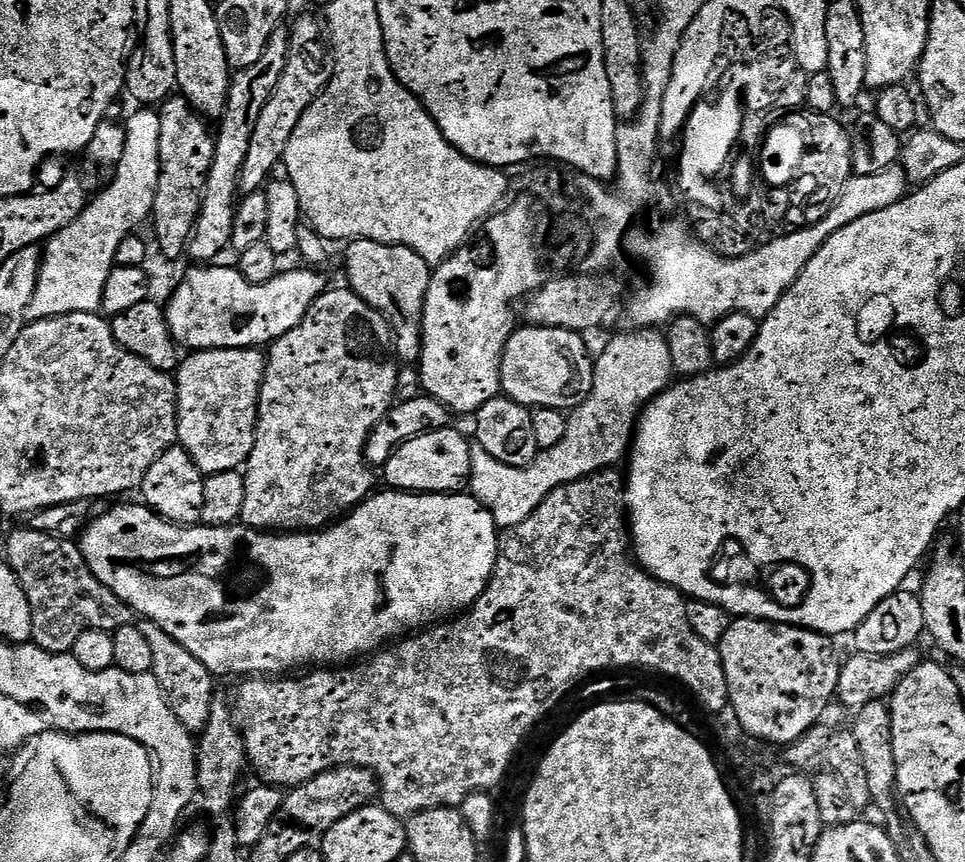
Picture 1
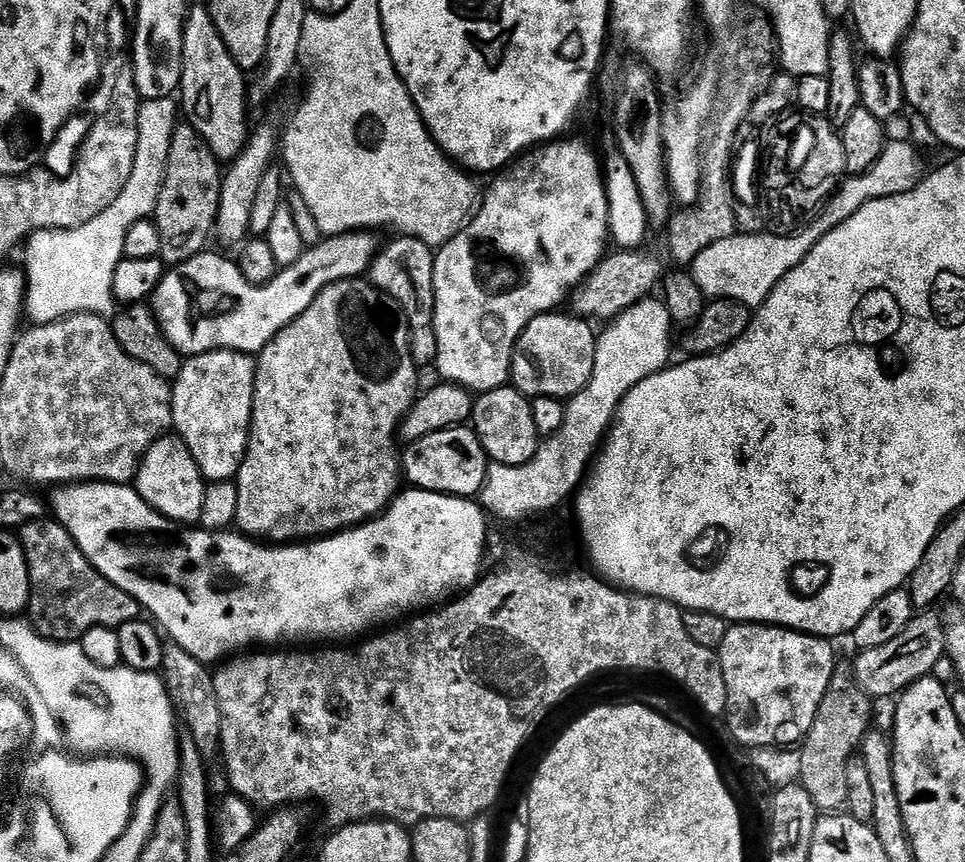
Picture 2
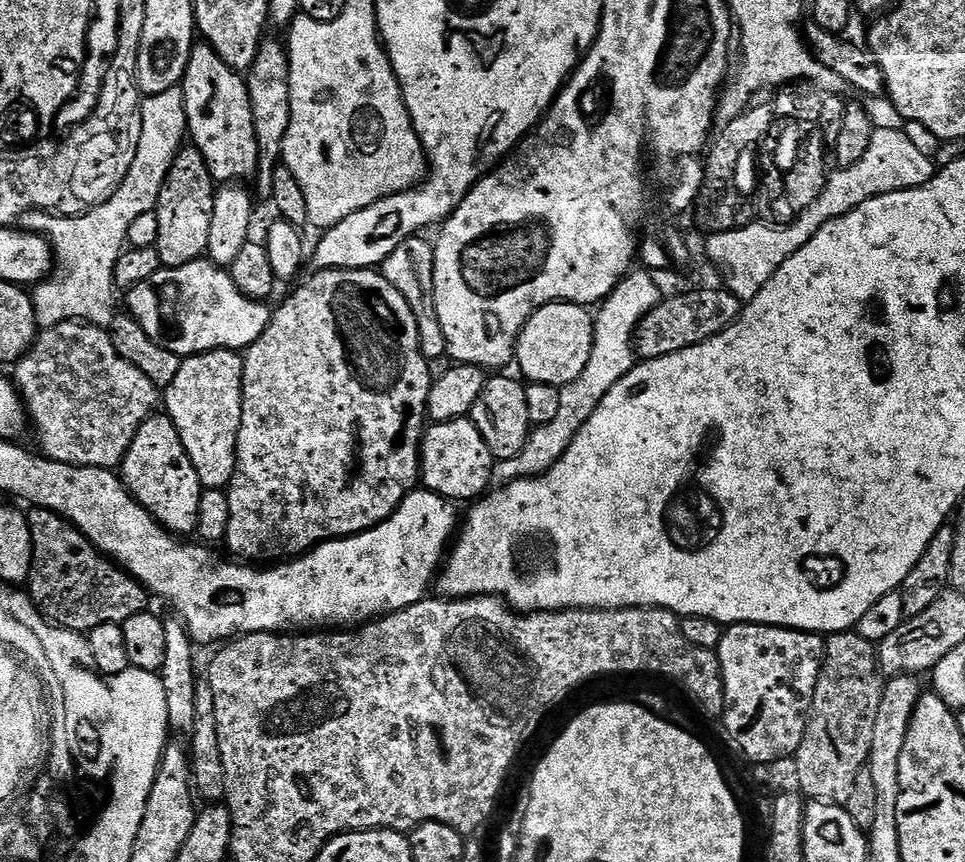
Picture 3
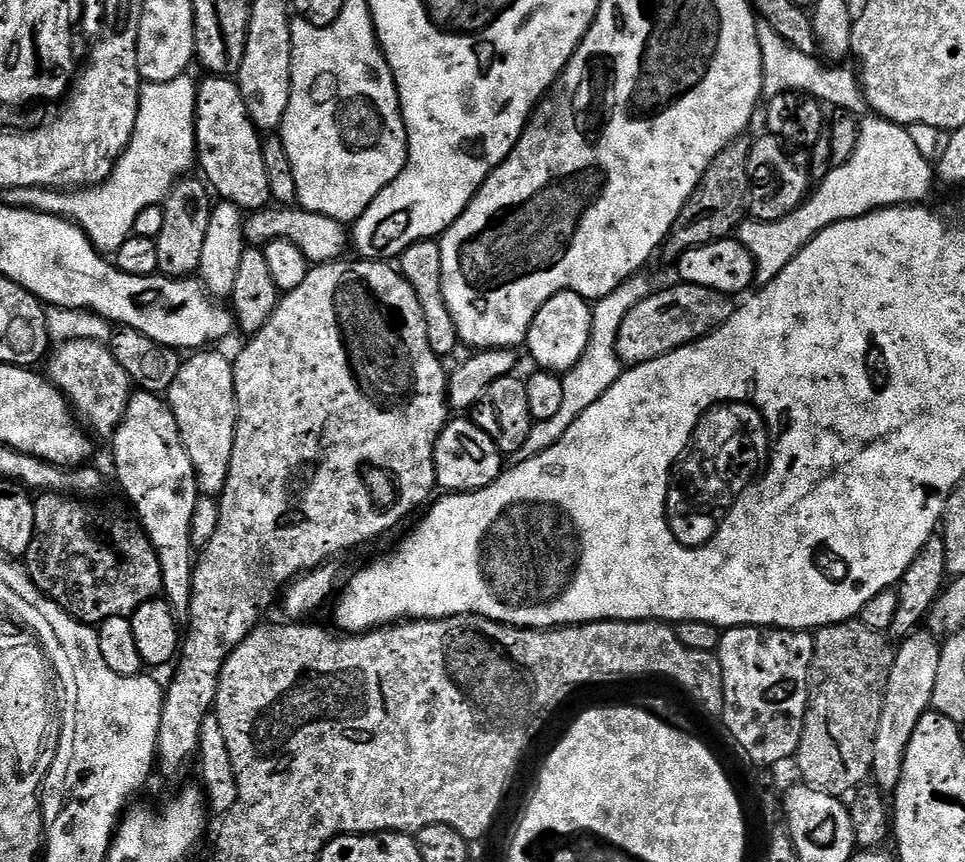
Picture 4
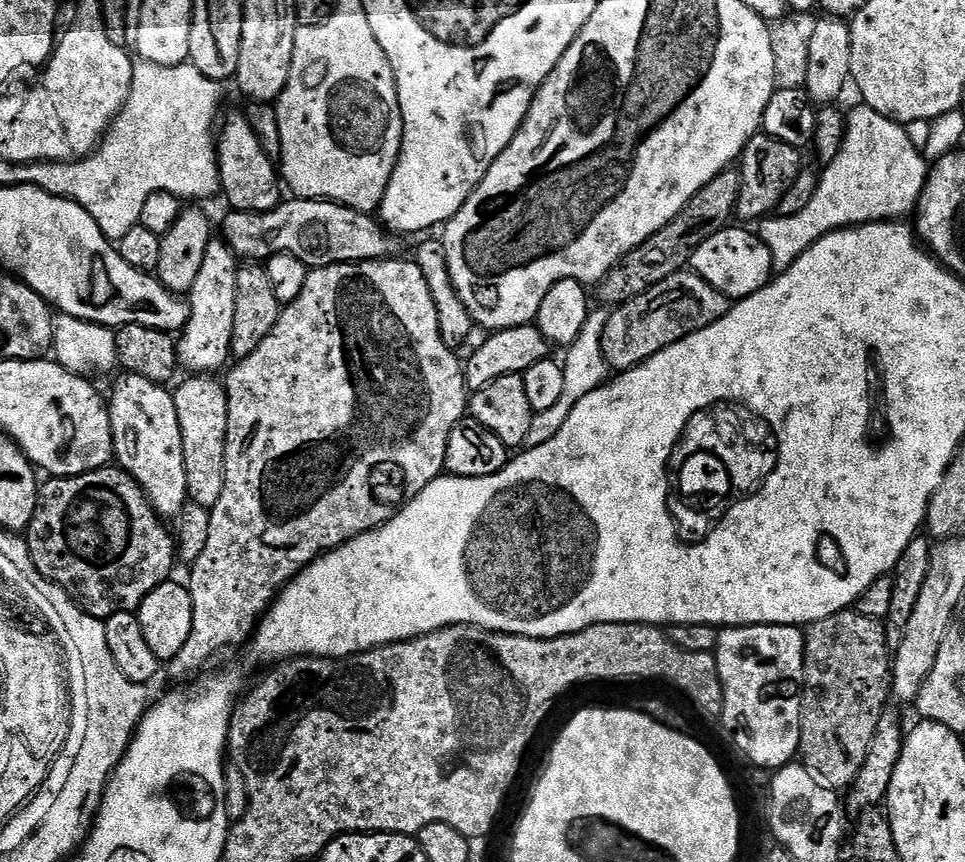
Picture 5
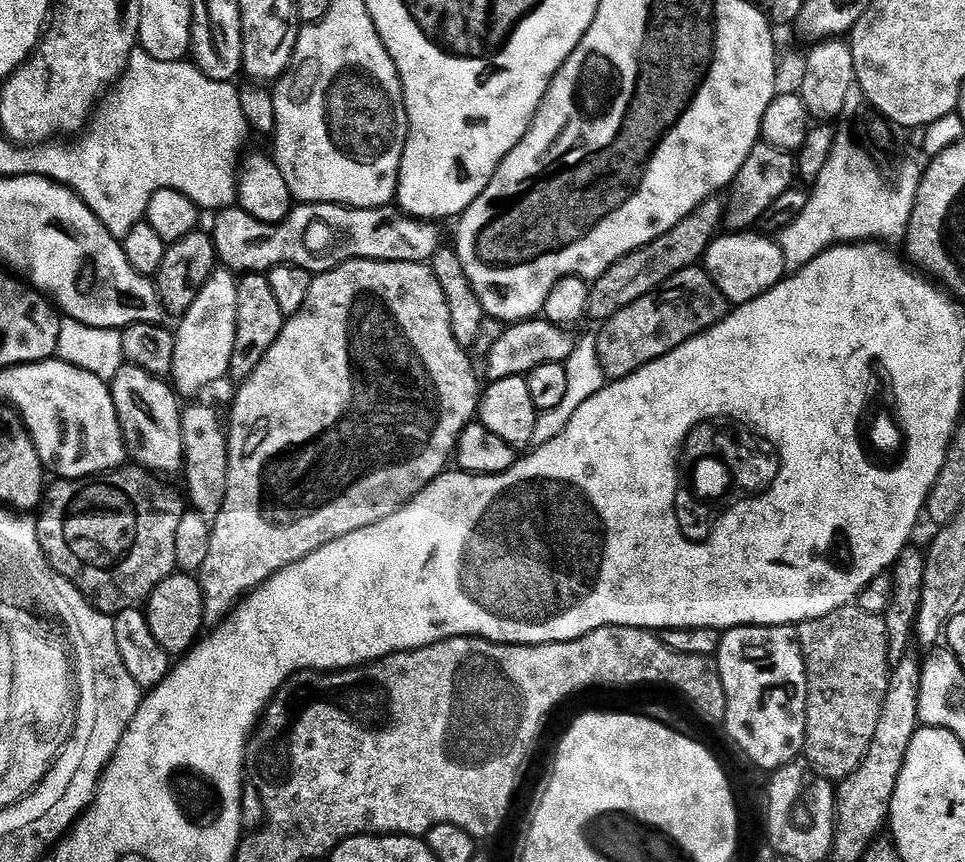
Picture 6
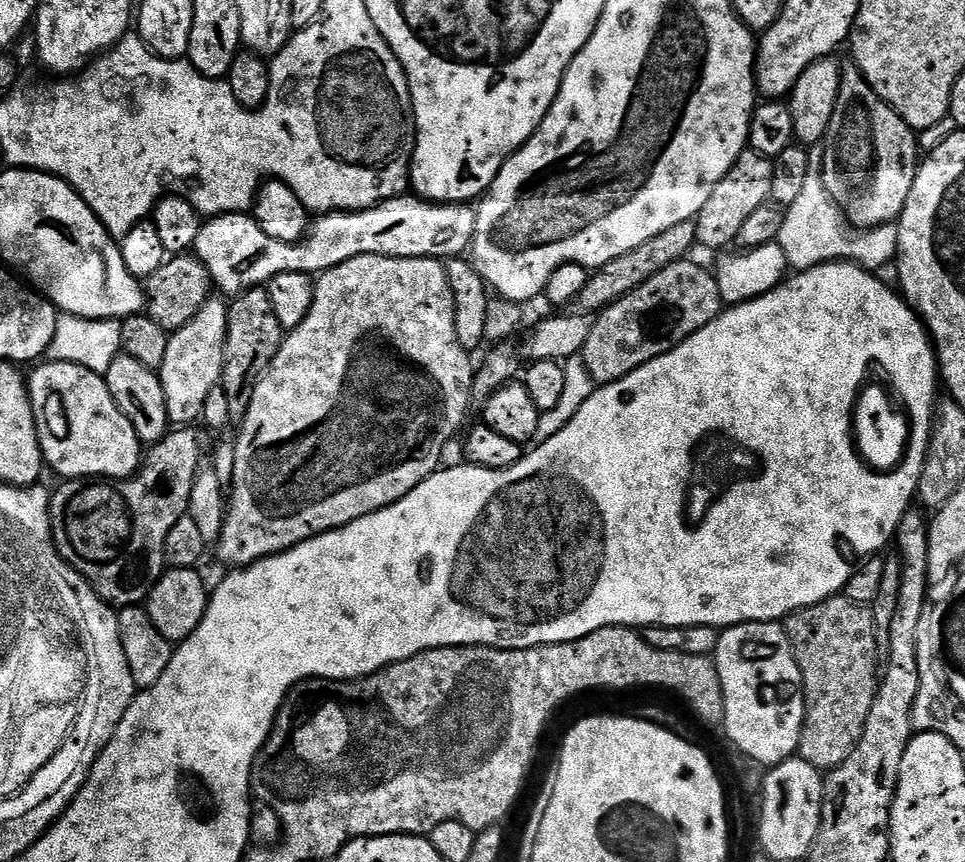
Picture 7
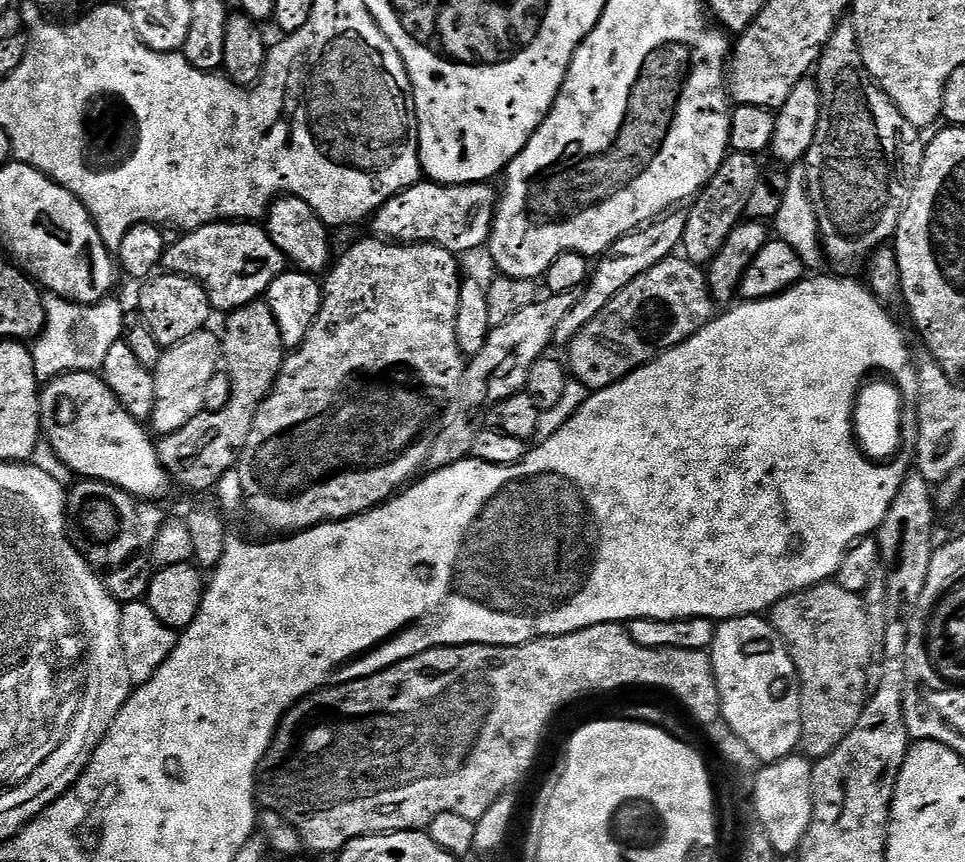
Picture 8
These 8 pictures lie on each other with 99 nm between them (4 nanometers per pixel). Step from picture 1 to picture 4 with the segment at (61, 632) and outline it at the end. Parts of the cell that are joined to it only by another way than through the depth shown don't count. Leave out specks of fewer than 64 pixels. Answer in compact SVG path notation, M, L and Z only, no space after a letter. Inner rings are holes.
M44 492L34 500L34 538L28 552L22 558L28 570L28 577L46 593L60 608L64 608L74 619L84 624L99 626L106 618L131 617L132 611L142 602L155 600L162 592L162 570L154 546L148 543L148 535L135 519L123 520L96 508L87 508L83 499L63 492ZM40 496L40 497L39 497ZM84 503L84 504L83 504ZM84 520L92 528L84 528ZM100 539L112 549L88 548L91 540ZM140 547L144 548L140 548Z

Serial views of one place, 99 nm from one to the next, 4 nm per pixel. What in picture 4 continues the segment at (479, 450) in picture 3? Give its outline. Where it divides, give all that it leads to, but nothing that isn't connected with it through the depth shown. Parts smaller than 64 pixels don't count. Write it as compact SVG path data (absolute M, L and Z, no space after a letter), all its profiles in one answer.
M452 418L440 431L434 450L434 470L436 471L436 488L445 493L477 492L480 488L490 486L502 471L502 454L498 446L471 418Z

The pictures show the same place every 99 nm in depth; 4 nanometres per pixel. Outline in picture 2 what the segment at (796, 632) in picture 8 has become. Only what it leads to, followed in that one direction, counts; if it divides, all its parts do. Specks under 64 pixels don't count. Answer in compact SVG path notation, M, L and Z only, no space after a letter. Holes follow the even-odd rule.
M837 671L830 686L818 706L814 726L810 726L807 736L799 749L801 774L799 783L814 798L821 813L835 813L848 803L846 790L846 768L848 759L857 755L860 743L868 732L872 720L873 701L856 686L855 679L847 671ZM845 672L845 673L844 673Z

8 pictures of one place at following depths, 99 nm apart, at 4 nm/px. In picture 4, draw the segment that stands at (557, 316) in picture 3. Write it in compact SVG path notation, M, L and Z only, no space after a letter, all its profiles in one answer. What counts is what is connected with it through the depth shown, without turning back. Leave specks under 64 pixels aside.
M559 292L550 298L538 310L538 314L532 319L532 325L528 327L528 339L526 349L530 355L536 359L535 367L545 372L565 374L571 371L582 356L586 348L586 342L589 341L590 326L592 325L592 309L589 301L582 299L578 294L573 292Z

